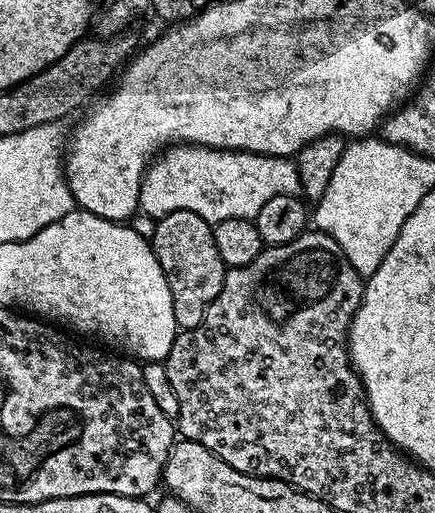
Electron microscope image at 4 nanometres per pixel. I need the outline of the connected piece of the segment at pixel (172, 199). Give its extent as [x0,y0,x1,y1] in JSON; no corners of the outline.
[143,144,300,225]

